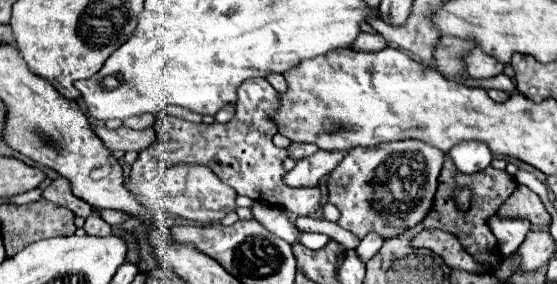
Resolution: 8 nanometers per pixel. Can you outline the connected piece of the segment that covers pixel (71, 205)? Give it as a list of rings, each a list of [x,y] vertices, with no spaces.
[[[56,178],[42,194],[46,200],[68,208],[70,212],[74,212],[74,216],[82,216],[86,218],[90,212],[90,204],[86,204],[84,200],[80,200],[78,196],[72,194],[70,190],[70,182],[66,178]]]

